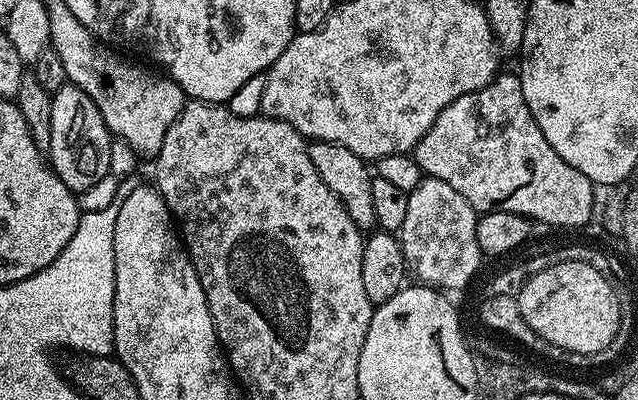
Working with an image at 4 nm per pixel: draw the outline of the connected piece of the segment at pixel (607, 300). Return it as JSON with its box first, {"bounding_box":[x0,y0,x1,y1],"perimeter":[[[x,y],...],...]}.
{"bounding_box":[516,261,621,355],"perimeter":[[[564,261],[531,274],[516,298],[524,321],[539,338],[574,354],[599,355],[621,329],[615,284],[583,261]]]}

